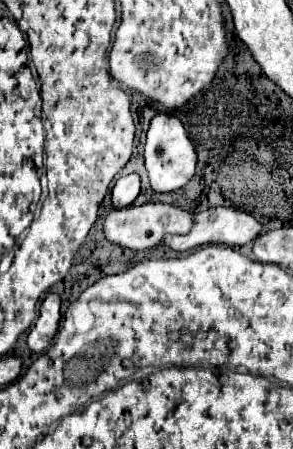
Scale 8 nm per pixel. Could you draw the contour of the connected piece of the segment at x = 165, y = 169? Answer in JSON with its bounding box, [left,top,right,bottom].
[145,113,197,193]

